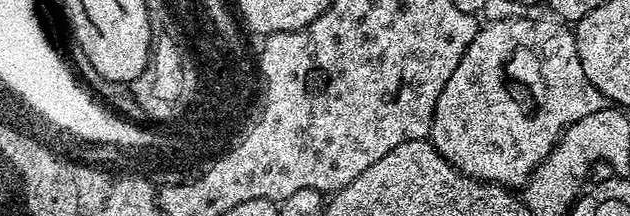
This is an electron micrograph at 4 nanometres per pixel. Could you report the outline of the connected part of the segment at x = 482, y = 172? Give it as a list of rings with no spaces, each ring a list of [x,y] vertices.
[[[509,17],[485,22],[477,30],[474,41],[458,61],[446,89],[436,102],[432,114],[430,141],[438,154],[452,167],[481,183],[494,183],[509,189],[523,188],[536,164],[542,162],[574,121],[605,110],[603,93],[594,89],[582,73],[578,61],[576,36],[567,22],[550,19]]]

